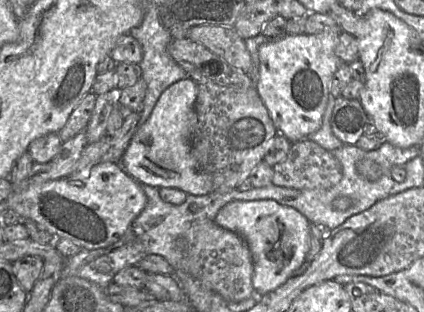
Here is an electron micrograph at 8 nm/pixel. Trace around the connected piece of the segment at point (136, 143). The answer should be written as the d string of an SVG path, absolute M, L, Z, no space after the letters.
M191 78L170 85L160 95L149 119L133 135L121 163L126 172L140 184L155 188L176 188L196 196L214 191L211 176L198 168L192 151L191 138L197 124L197 86Z

